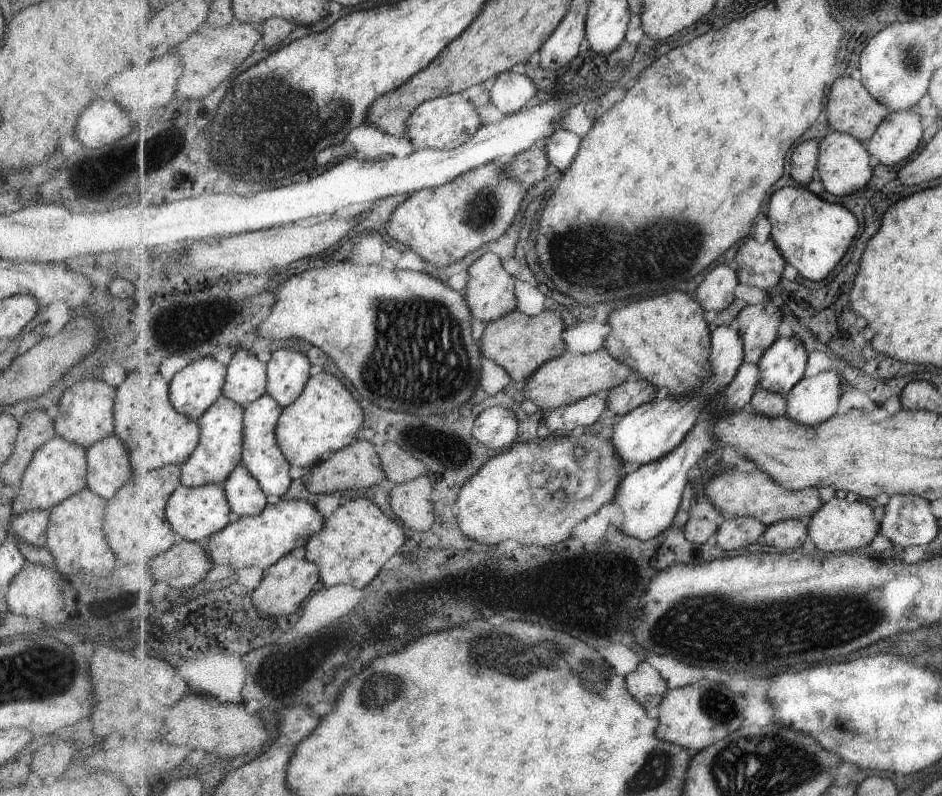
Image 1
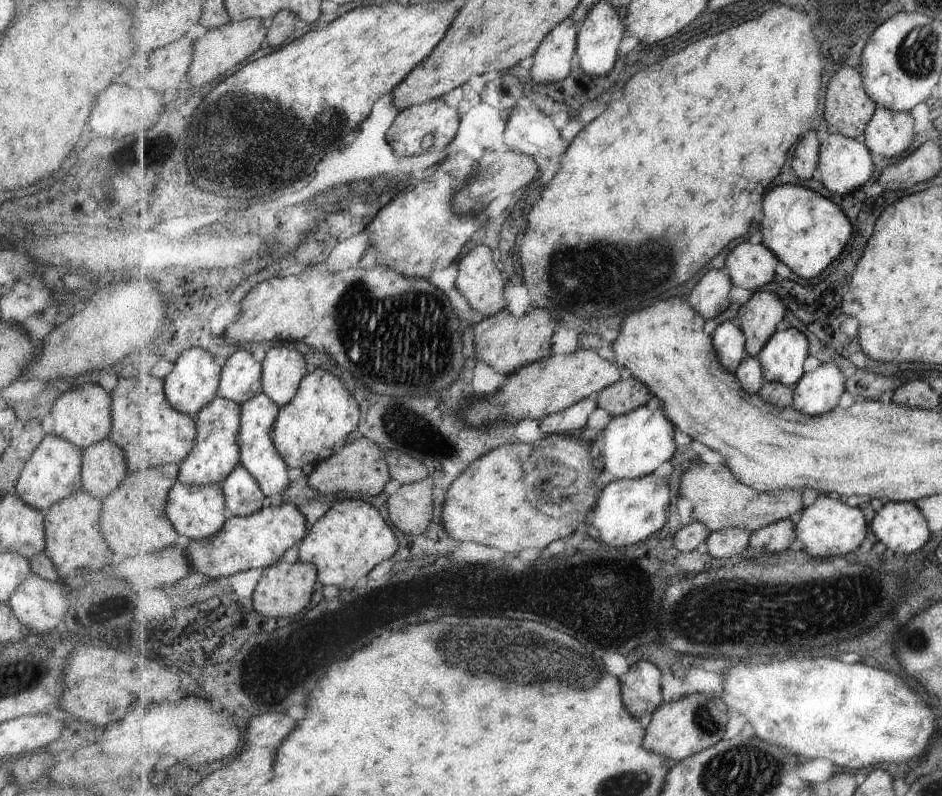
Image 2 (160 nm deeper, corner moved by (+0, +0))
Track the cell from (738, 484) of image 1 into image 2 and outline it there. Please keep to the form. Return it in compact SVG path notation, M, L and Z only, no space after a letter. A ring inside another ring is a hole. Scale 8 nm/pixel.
M693 461L682 474L679 493L692 502L694 520L705 524L712 533L733 527L754 533L774 522L791 518L791 514L803 512L806 508L803 490L759 492L751 485L743 484L723 464L698 464Z

